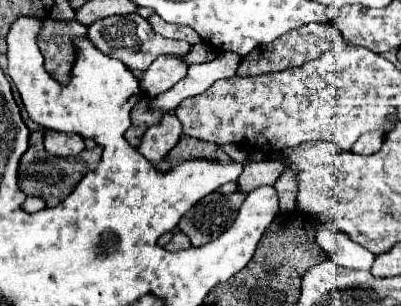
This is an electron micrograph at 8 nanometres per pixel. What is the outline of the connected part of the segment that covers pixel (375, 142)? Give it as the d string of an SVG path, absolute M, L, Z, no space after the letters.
M383 132L365 134L353 144L351 152L355 152L355 154L375 154L381 148L381 144L383 144Z

